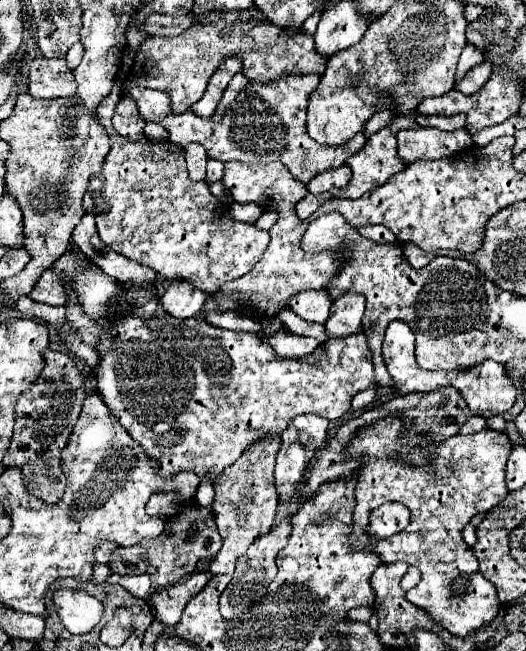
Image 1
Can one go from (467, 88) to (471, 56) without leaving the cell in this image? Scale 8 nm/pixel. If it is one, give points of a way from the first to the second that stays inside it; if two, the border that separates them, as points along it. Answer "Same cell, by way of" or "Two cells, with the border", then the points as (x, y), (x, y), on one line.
Two cells, with the border (456, 80), (461, 80), (465, 76), (465, 73), (468, 73), (475, 65), (481, 64), (483, 61), (486, 60)

